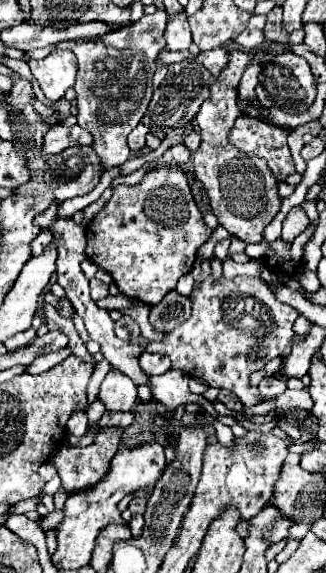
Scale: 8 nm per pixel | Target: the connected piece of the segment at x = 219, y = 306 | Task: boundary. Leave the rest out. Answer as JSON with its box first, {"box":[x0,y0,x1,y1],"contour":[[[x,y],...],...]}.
{"box":[146,276,300,408],"contour":[[[208,276],[192,290],[192,316],[174,332],[168,332],[162,342],[148,342],[150,350],[146,352],[166,354],[174,370],[204,378],[214,388],[230,390],[244,408],[251,408],[263,397],[257,388],[250,387],[250,374],[262,370],[272,358],[282,356],[286,346],[300,338],[294,332],[296,318],[298,312],[278,302],[260,278],[212,280]]]}

